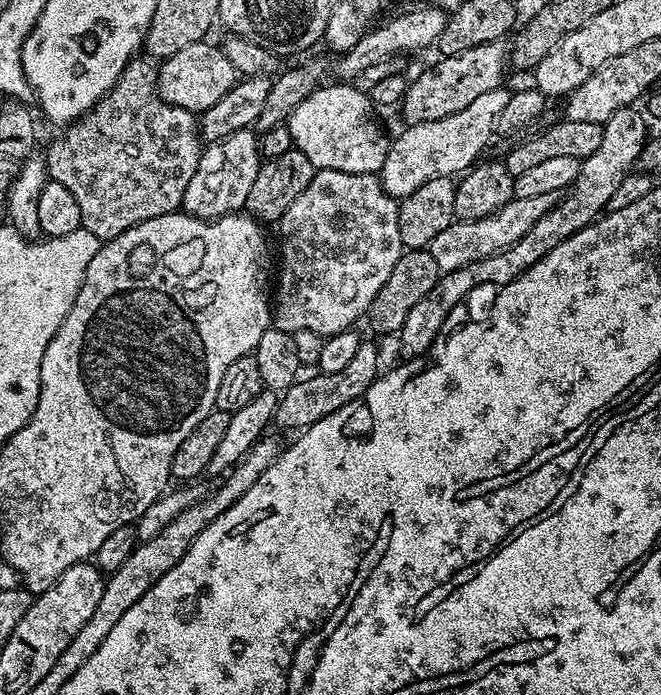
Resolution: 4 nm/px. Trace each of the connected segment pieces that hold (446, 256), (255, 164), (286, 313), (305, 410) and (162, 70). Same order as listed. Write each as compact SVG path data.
M541 194L535 198L513 196L510 202L506 202L506 206L502 206L502 210L486 218L456 220L450 226L446 226L446 230L437 234L434 242L430 242L426 250L434 258L434 262L438 262L441 273L465 268L517 244L526 234L526 230L530 230L530 226L534 226L534 222L538 222L538 218L542 218L542 214L546 214L557 203L557 194Z
M243 128L226 138L213 140L201 151L198 170L186 186L183 211L200 220L217 220L220 216L231 216L239 213L248 203L250 186L258 178L262 163L260 141L255 131Z
M322 169L294 198L290 209L278 221L282 250L278 286L274 288L273 327L283 332L312 330L323 338L351 329L355 320L367 313L374 294L382 290L386 278L394 270L398 258L405 252L402 234L398 234L397 197L392 196L380 182L379 175L350 174L342 170Z
M362 342L358 346L358 352L351 359L350 364L338 373L324 373L317 371L316 376L305 375L297 379L296 383L279 393L276 402L275 423L284 428L296 428L303 430L314 426L322 418L334 414L334 410L342 410L350 402L364 395L364 391L381 375L380 352L374 345Z
M201 42L186 46L186 50L178 50L178 54L169 56L159 65L156 82L160 86L160 97L170 106L182 106L182 110L202 113L214 102L218 102L238 82L238 73L230 61L226 59L223 47L216 48L209 42Z

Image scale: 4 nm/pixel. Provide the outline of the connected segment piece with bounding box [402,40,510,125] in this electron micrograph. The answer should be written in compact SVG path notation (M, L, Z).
M495 40L474 46L474 50L462 50L462 54L445 56L437 61L425 72L411 77L402 101L405 125L434 122L438 118L458 114L458 110L466 110L466 106L470 106L474 98L486 94L486 90L501 87L505 83L504 71L510 68L510 48L504 40Z

